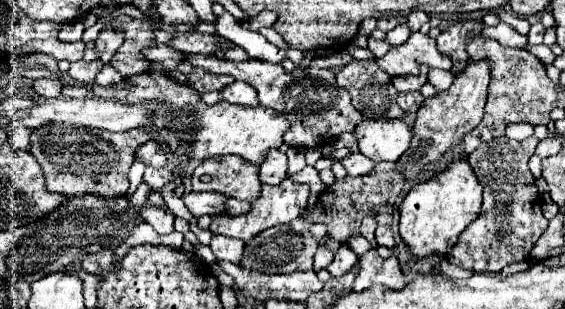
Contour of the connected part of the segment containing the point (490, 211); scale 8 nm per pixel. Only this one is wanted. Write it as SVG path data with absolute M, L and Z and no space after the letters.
M534 135L524 141L502 137L500 141L488 141L480 145L468 155L468 163L472 165L472 171L476 173L480 185L484 187L484 201L482 201L480 217L460 235L450 255L446 255L446 259L452 265L458 265L462 269L472 269L474 273L500 273L506 265L528 259L532 245L540 239L540 235L548 227L548 219L542 215L542 209L540 209L540 197L534 187L534 177L528 169L528 159L534 155L536 145L538 145L538 139Z

